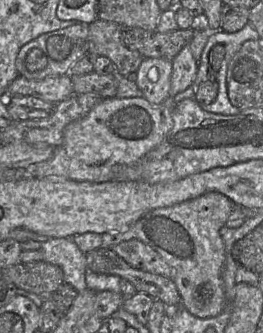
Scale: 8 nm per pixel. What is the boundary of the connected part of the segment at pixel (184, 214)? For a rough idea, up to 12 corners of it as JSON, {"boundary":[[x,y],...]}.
{"boundary":[[219,192],[150,210],[131,239],[172,267],[181,305],[215,317],[227,304],[220,229],[234,205]]}

